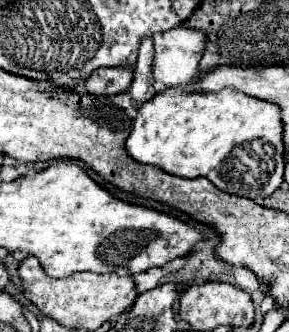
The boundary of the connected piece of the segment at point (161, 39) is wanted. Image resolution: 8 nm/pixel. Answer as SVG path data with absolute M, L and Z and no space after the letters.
M175 27L171 31L157 33L153 37L153 43L155 43L155 57L153 57L155 83L153 83L153 89L163 91L167 87L181 87L181 85L187 87L197 75L199 59L203 57L203 49L205 49L205 35L201 31Z

